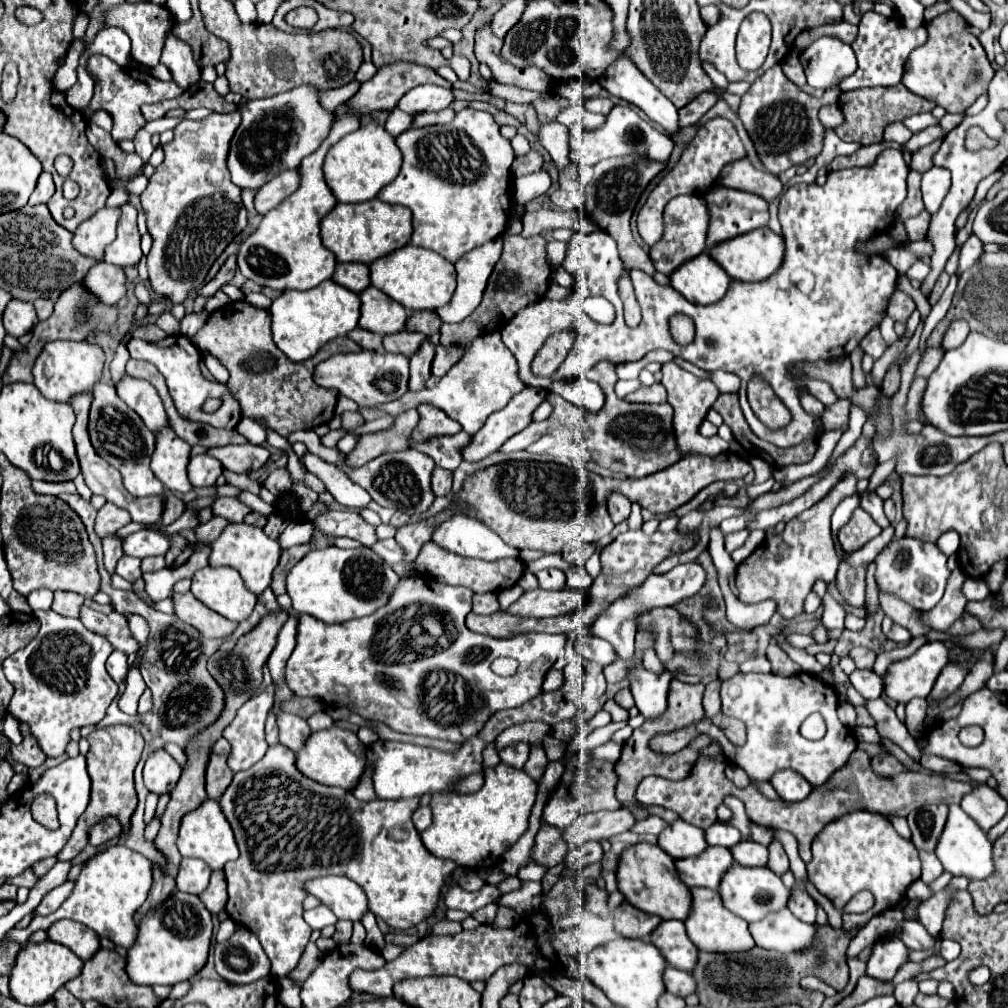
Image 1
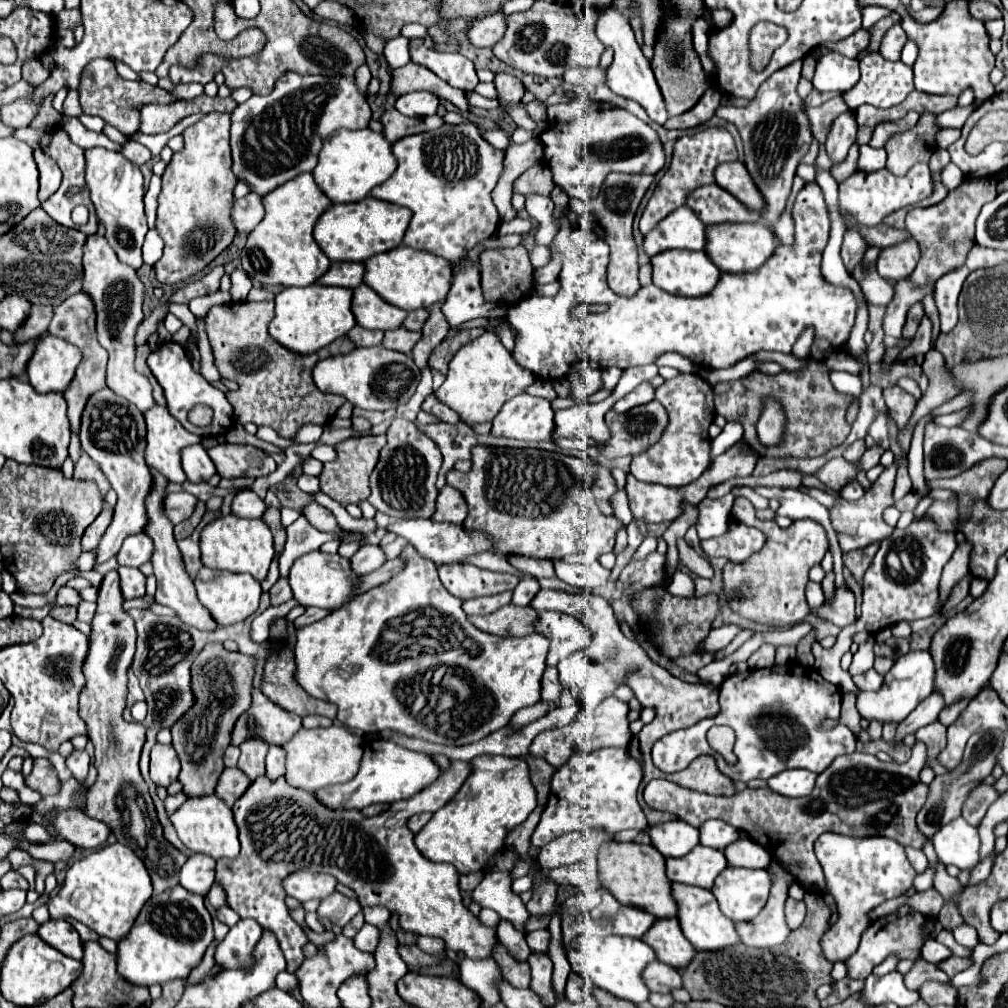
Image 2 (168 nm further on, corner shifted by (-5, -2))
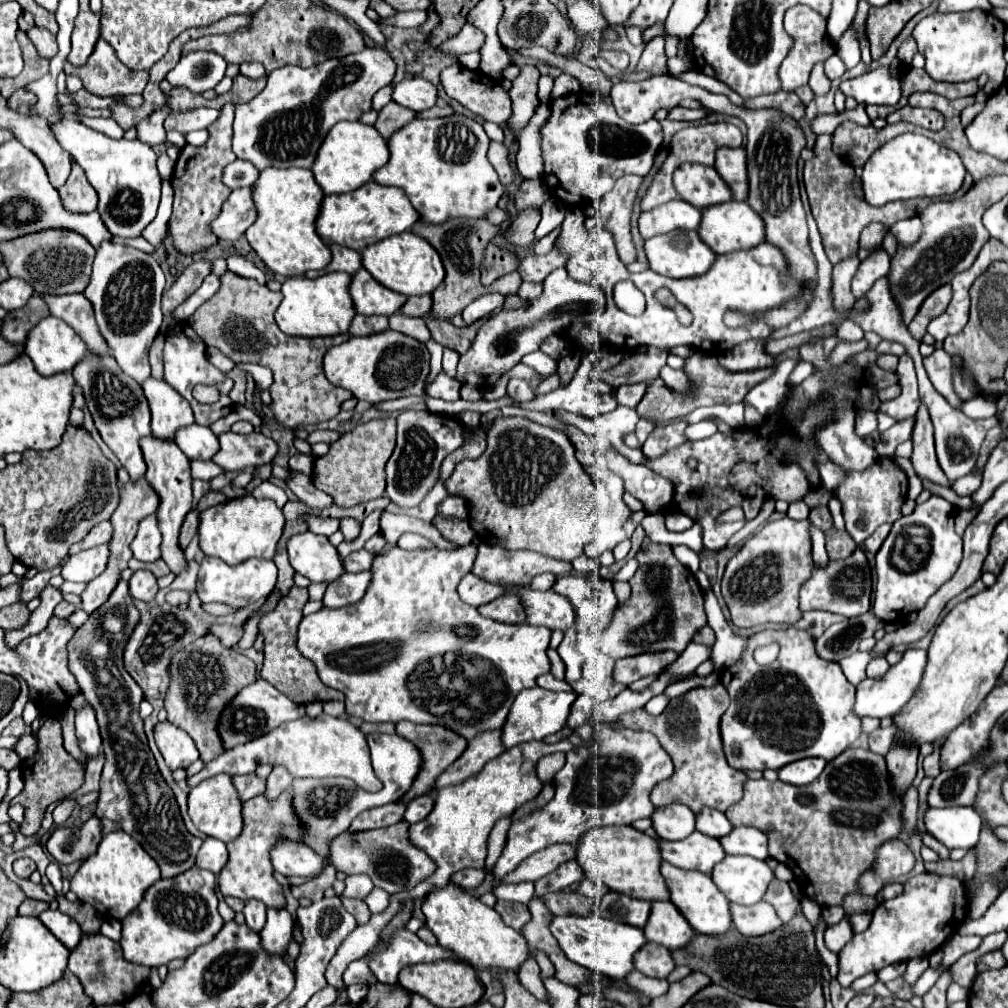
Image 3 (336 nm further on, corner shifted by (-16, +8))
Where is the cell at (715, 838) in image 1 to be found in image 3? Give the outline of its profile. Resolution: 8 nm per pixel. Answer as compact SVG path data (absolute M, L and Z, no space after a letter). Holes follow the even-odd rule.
M704 807L700 809L700 813L696 813L696 829L708 837L720 839L732 831L732 823L726 819L722 811Z

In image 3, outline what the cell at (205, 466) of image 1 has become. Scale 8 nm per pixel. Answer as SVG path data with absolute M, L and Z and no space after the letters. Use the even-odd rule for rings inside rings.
M188 425L176 431L174 443L184 451L188 459L210 461L218 449L218 437L204 425Z

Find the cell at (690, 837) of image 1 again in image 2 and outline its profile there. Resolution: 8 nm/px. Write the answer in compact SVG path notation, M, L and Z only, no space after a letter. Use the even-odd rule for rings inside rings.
M679 819L651 827L649 835L653 847L665 857L683 857L699 845L699 829Z

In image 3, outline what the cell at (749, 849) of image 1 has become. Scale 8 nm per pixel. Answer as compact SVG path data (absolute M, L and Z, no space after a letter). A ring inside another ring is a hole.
M734 827L732 833L720 837L720 845L726 855L750 855L756 859L768 859L768 839L756 827Z

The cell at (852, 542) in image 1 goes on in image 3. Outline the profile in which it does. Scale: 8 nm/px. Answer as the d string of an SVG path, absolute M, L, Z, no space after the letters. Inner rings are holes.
M878 457L864 473L850 475L844 485L840 485L834 493L822 489L816 493L808 493L804 501L810 507L820 507L830 501L832 495L836 495L842 501L842 511L844 511L844 521L846 521L846 531L852 535L852 539L862 545L864 539L868 539L882 523L894 523L896 519L902 517L900 507L906 499L906 489L908 489L908 479L906 473L894 463L890 457Z

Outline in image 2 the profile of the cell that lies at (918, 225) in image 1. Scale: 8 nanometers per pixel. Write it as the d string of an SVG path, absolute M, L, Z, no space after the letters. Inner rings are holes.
M995 177L967 179L965 183L961 183L961 187L949 191L941 203L933 207L915 207L907 213L907 229L911 231L911 235L915 235L921 249L921 259L911 275L915 283L935 283L941 275L949 273L951 269L957 269L965 261L969 247L975 245L975 219L981 207L989 203L993 197L997 197L995 185ZM941 225L947 225L947 237L943 241L937 235Z

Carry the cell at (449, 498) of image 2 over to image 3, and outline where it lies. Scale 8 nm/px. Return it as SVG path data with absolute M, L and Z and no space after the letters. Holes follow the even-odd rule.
M436 517L434 523L436 523L438 531L442 533L442 537L444 537L448 543L456 545L456 547L468 545L468 543L472 541L472 537L474 537L474 531L472 531L472 527L468 525L466 519L464 519L464 521L450 521L450 519Z

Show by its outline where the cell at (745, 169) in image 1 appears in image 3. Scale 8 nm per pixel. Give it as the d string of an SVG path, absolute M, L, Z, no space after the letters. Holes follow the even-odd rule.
M720 147L716 151L714 169L726 181L734 201L746 201L748 197L748 173L746 173L746 149L744 147Z

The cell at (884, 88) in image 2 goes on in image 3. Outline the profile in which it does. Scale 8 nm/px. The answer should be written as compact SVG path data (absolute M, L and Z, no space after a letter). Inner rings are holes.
M876 69L862 77L842 81L840 89L858 103L896 105L900 101L900 79L892 79L888 69Z

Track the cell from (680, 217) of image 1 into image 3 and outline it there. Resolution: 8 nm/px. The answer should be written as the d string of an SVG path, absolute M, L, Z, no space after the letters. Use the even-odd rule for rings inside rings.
M674 199L650 211L642 211L638 219L638 229L644 239L668 233L672 229L698 229L700 211L686 201Z

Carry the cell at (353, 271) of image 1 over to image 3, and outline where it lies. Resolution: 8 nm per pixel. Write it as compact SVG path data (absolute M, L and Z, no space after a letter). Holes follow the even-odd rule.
M336 243L328 245L332 251L332 261L326 265L326 269L322 273L330 273L330 271L344 271L344 273L356 273L362 267L360 261L360 253L348 247L340 247Z

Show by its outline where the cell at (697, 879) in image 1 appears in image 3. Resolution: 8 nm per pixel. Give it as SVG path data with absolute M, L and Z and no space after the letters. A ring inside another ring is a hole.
M694 831L686 839L680 841L658 841L660 857L674 867L680 869L696 869L702 873L710 873L712 867L726 857L718 839L706 837L700 831Z

